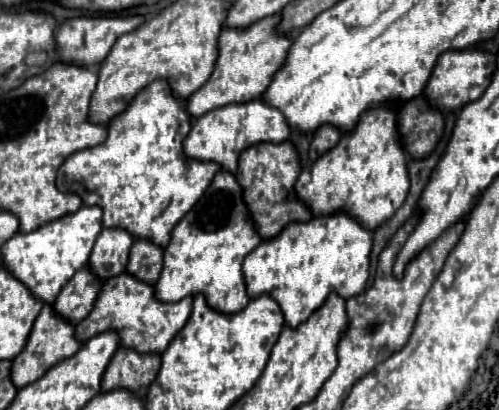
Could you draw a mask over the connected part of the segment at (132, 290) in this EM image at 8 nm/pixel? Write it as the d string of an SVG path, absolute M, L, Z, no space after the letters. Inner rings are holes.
M122 272L114 278L108 278L102 286L102 292L98 294L98 300L82 322L76 324L78 328L78 340L88 340L100 332L116 330L120 336L120 346L126 348L138 348L138 352L164 352L172 338L184 328L190 312L192 312L192 296L182 298L180 302L168 304L160 302L154 296L154 286L146 284L138 278L134 278L128 272Z

